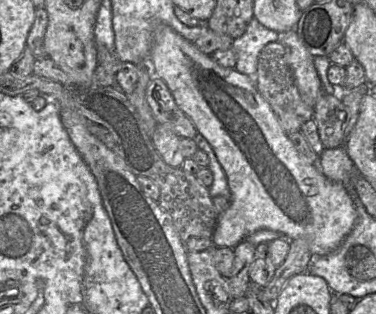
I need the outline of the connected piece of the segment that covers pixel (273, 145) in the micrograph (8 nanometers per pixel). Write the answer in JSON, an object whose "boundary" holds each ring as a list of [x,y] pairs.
{"boundary":[[[159,25],[155,30],[148,62],[153,75],[166,83],[177,106],[211,145],[226,175],[231,198],[228,209],[218,216],[211,235],[214,247],[234,248],[250,234],[264,229],[280,232],[289,241],[305,239],[313,257],[329,254],[341,245],[357,220],[353,194],[346,185],[327,179],[318,163],[310,162],[298,152],[269,103],[247,75],[235,68],[221,67],[168,25]]]}

